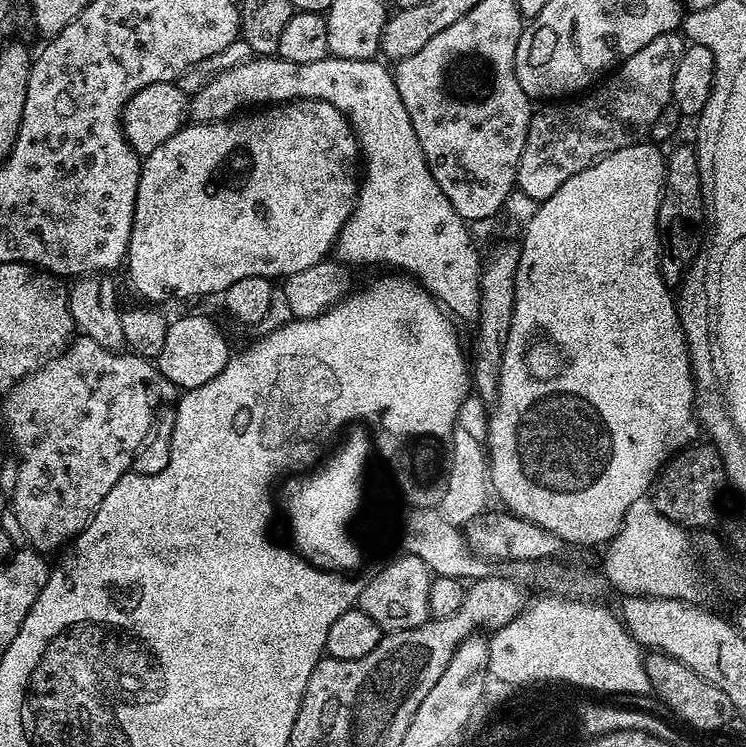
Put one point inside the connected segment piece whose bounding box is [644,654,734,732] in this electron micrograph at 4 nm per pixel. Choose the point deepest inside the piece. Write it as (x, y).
(689, 697)

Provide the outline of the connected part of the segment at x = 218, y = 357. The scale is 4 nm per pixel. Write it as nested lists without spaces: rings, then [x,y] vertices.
[[[180,316],[173,319],[166,330],[162,354],[154,363],[169,385],[177,384],[180,390],[206,386],[210,378],[218,378],[230,355],[224,332],[208,316]]]

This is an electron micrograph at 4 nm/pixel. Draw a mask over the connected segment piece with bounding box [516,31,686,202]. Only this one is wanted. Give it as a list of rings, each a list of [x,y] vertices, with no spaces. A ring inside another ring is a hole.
[[[679,31],[658,34],[654,42],[642,46],[638,54],[625,60],[603,83],[593,87],[587,94],[579,98],[568,98],[563,102],[548,102],[541,107],[544,108],[541,112],[540,109],[533,111],[526,134],[526,146],[522,150],[522,158],[516,171],[516,188],[537,202],[545,200],[550,198],[550,194],[554,194],[554,190],[558,190],[558,186],[562,186],[562,182],[566,182],[566,178],[578,174],[578,170],[586,170],[586,166],[614,150],[622,150],[643,141],[651,133],[654,122],[658,122],[658,114],[662,114],[662,110],[672,104],[674,72],[678,70],[678,62],[685,47],[685,37]]]

